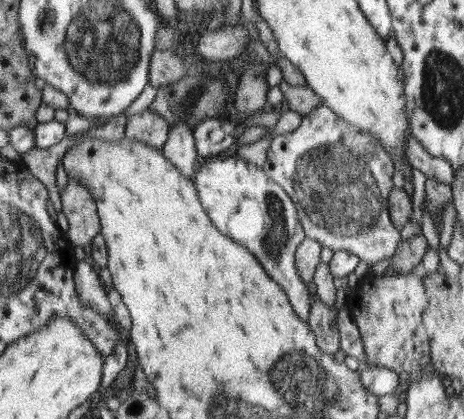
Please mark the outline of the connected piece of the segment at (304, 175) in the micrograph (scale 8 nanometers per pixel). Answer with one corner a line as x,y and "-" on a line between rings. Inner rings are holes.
324,104
318,105
302,117
300,126
292,132
276,135
267,151
263,169
268,178
283,186
286,194
296,205
301,226
308,238
318,241
334,252
348,250
370,266
397,252
401,237
392,225
386,206
390,191
394,188
392,174
395,169
390,153
380,139
360,127
346,122

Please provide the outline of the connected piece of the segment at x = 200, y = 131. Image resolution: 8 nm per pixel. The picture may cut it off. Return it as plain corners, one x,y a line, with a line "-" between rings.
208,118
198,122
193,130
195,147
201,160
216,158
220,152
229,149
235,142
236,131
232,131
233,124
220,122
218,119

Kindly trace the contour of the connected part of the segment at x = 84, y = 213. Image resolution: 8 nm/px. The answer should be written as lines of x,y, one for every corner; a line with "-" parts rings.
68,180
66,188
60,192
62,211
68,218
70,229
68,240
74,246
84,247
91,244
92,239
101,233
101,221
99,220
96,200
90,196
90,192
82,184

